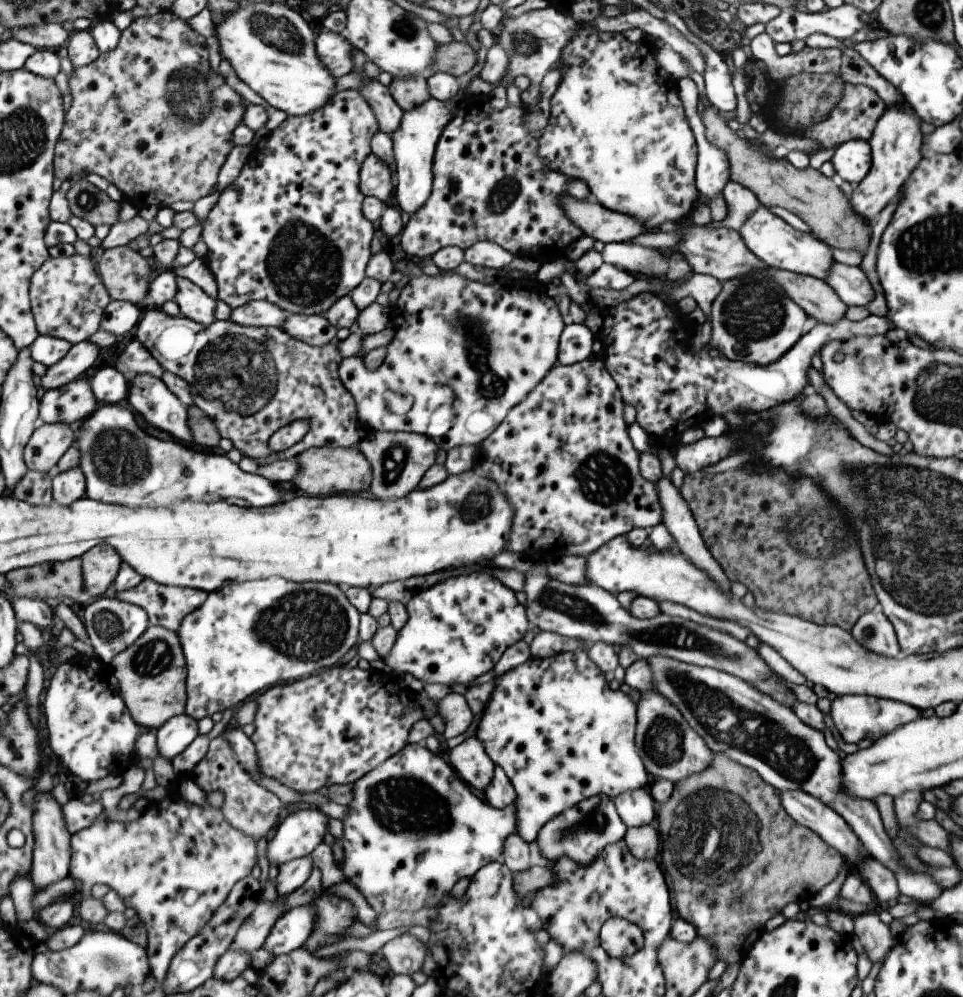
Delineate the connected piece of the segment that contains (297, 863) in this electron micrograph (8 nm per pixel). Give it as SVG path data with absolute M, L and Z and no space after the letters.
M310 855L298 859L291 859L278 866L278 873L274 880L274 887L277 897L287 897L294 890L297 890L307 877L313 864Z

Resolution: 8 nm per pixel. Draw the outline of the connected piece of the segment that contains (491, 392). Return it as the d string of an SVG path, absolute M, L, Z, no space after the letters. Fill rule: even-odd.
M439 272L437 275L429 277L421 273L419 276L411 277L409 281L400 289L396 303L392 309L389 322L393 326L394 335L385 346L386 353L383 362L374 371L367 370L361 357L346 357L338 364L338 377L345 390L354 398L356 406L356 416L361 420L363 426L367 426L368 432L371 431L405 431L426 436L435 443L439 450L448 451L456 446L477 446L481 441L495 430L496 426L505 418L507 411L521 402L527 394L543 380L547 371L555 364L557 358L558 338L563 330L564 324L557 311L557 305L553 298L545 293L545 288L534 280L522 280L517 283L507 283L498 279L491 283L480 283L467 280L464 276L456 272L444 274ZM385 394L393 398L401 398L407 402L407 396L411 398L411 406L405 414L395 414L393 410L387 408L385 404Z

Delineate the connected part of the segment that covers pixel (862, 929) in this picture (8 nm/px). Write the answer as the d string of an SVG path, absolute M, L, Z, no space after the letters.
M873 910L851 917L853 935L857 936L863 953L873 963L880 962L892 947L896 930L883 923Z

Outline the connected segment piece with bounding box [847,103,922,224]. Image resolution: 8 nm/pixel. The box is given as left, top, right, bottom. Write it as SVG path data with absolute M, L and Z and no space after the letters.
M897 103L886 105L883 114L877 119L868 140L871 155L869 170L855 186L847 190L852 209L863 217L867 224L884 206L896 200L900 186L921 160L920 124L920 118L913 111L906 111Z

